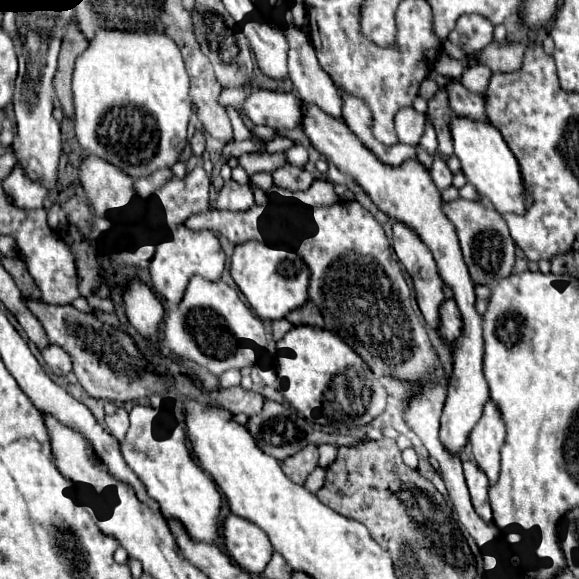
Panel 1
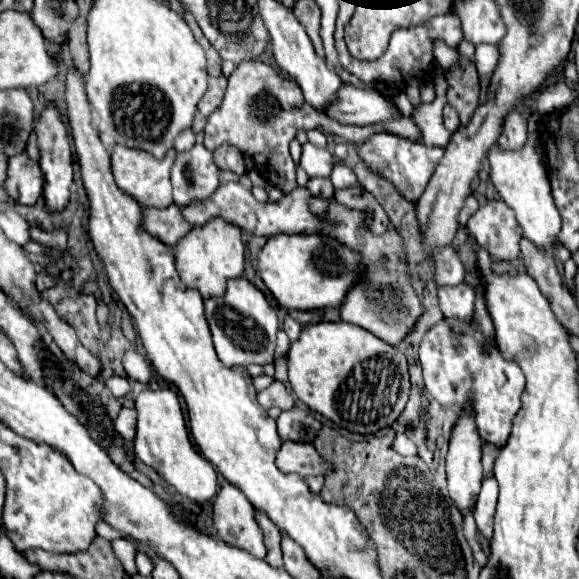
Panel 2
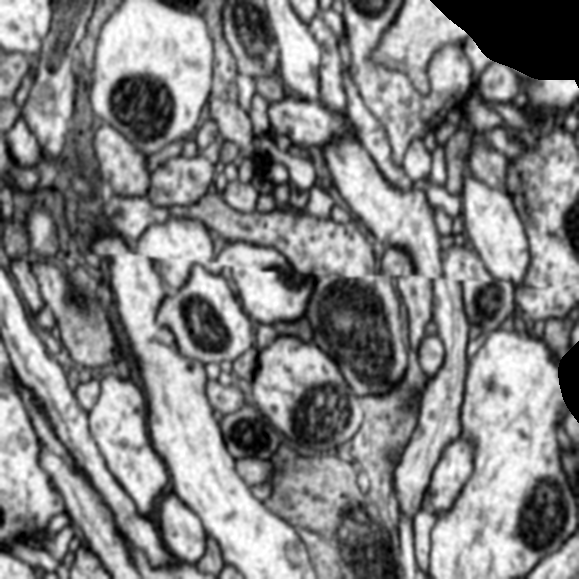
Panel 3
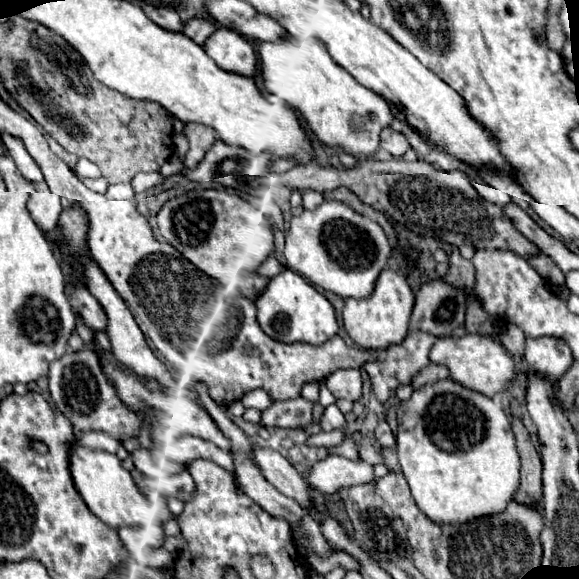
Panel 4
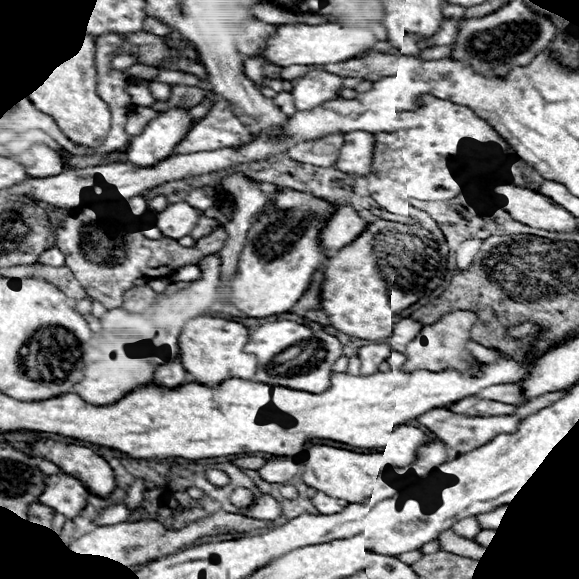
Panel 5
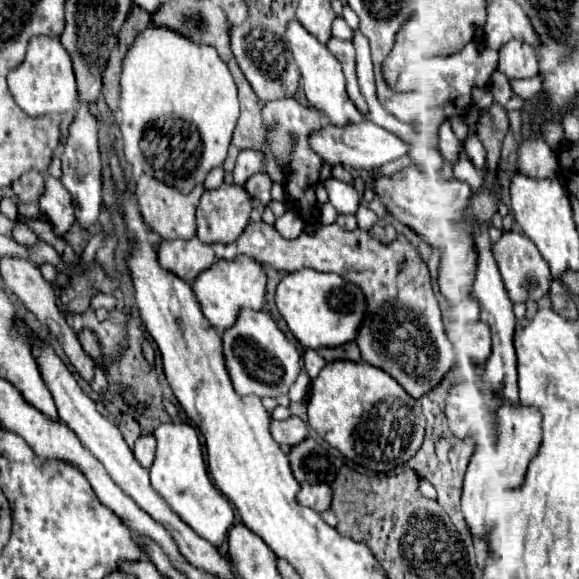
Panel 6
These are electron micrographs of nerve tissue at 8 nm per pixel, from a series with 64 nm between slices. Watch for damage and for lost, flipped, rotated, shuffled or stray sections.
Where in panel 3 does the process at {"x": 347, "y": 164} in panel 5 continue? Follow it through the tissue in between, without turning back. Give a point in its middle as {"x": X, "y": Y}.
{"x": 431, "y": 355}

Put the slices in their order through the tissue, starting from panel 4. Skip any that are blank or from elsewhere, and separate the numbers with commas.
4, 1, 3, 6, 2, 5

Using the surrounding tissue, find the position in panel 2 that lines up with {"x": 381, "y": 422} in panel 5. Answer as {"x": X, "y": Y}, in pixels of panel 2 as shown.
{"x": 224, "y": 434}

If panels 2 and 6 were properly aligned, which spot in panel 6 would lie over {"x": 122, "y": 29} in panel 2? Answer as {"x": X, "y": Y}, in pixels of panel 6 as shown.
{"x": 155, "y": 58}

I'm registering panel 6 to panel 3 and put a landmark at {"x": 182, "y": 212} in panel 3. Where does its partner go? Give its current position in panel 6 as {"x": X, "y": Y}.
{"x": 230, "y": 250}

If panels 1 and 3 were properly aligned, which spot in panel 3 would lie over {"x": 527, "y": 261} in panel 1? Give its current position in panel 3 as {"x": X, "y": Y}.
{"x": 522, "y": 321}

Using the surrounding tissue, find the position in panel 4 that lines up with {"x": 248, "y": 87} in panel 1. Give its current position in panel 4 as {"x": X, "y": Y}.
{"x": 350, "y": 496}

